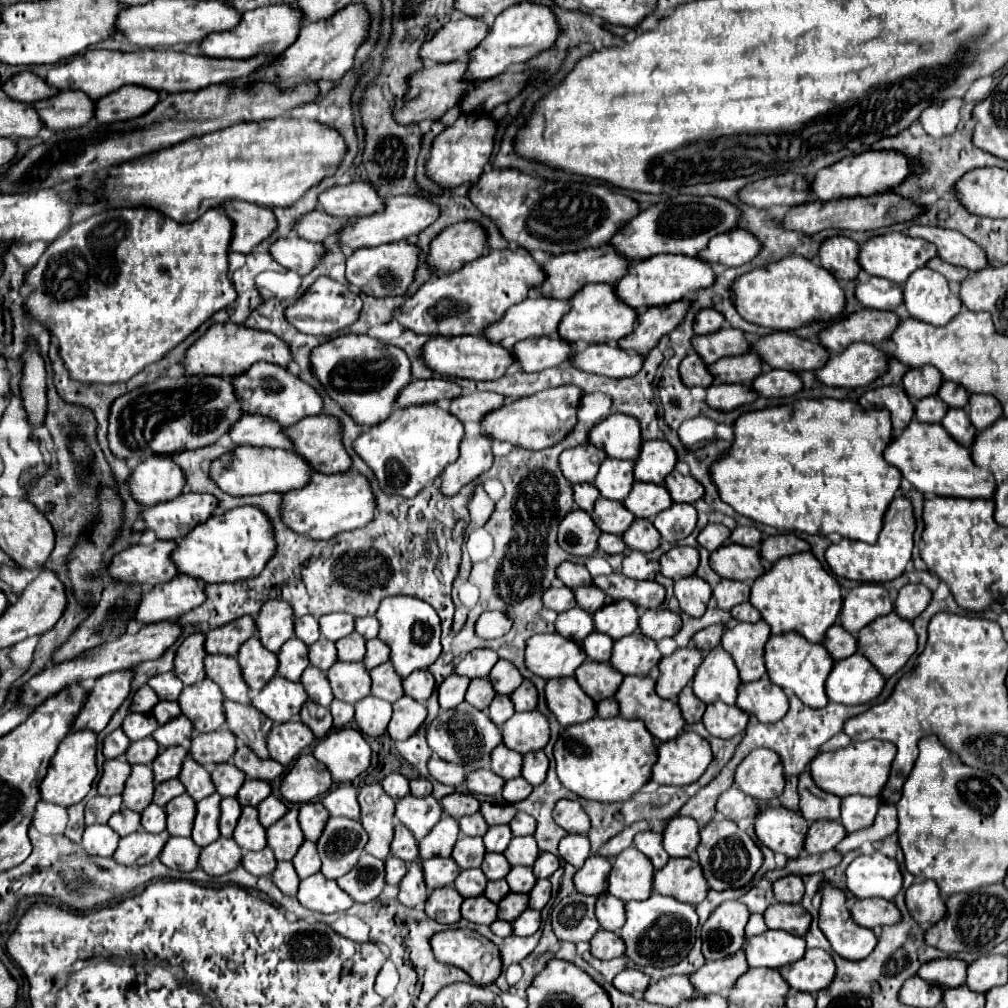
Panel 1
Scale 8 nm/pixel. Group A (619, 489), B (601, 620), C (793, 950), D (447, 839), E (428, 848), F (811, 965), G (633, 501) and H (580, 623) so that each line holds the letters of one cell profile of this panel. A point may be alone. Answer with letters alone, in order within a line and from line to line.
A
B
C
D E
F
G
H

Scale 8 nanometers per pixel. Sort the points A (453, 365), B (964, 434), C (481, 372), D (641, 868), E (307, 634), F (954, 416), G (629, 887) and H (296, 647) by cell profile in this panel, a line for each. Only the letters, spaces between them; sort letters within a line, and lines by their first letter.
A C
B F
D G
E
H

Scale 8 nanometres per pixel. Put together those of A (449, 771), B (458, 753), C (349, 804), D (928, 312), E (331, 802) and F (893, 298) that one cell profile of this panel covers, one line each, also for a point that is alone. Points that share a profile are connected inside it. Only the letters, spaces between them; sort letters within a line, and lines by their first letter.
A
B
C E
D
F

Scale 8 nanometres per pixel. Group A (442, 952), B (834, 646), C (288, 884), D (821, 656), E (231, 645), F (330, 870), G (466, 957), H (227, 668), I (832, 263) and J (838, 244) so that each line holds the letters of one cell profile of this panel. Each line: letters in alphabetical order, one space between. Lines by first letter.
A G
B
C
D
E
F
H
I J

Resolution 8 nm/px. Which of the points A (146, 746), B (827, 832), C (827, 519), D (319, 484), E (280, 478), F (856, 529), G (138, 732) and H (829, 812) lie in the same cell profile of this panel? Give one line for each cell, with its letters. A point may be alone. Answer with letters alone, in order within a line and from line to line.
A
B
C F
D
E
G
H

